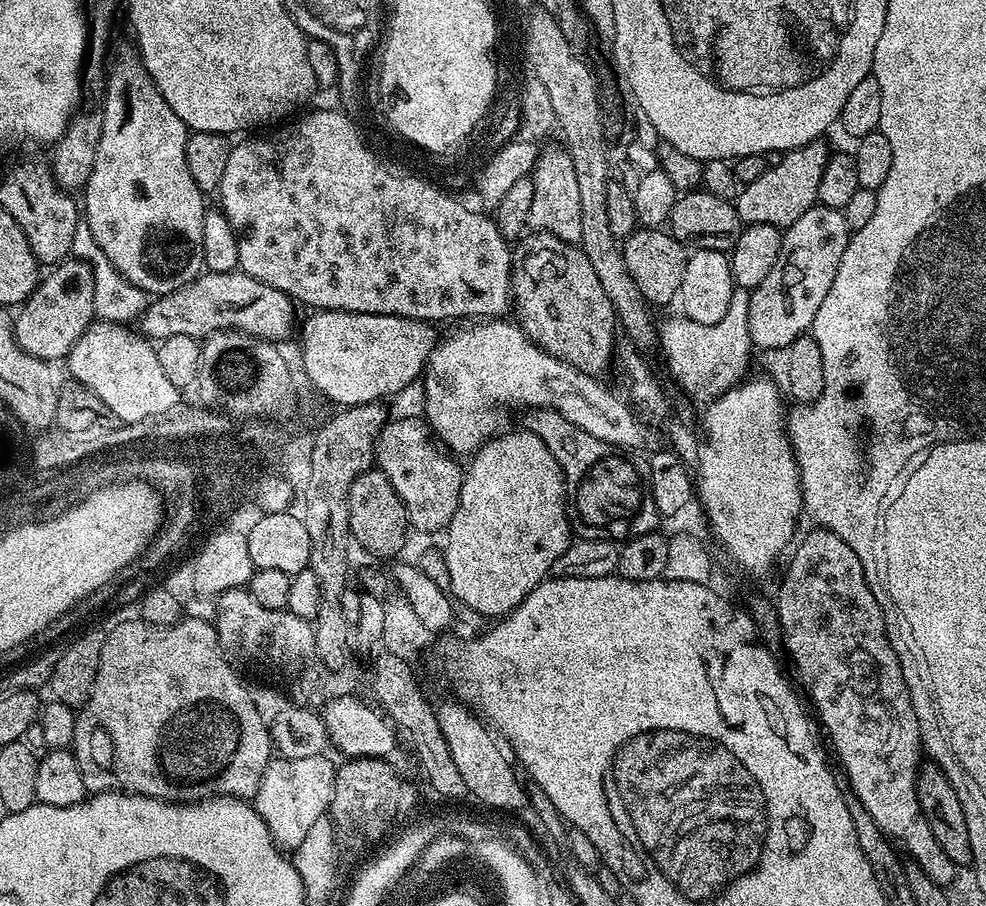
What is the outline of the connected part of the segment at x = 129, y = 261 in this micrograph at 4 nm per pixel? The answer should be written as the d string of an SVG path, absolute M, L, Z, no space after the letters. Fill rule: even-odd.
M116 42L109 47L107 54L107 84L102 93L102 100L104 100L104 108L102 108L102 130L101 137L98 138L97 157L94 158L88 184L82 189L82 196L84 196L84 204L82 200L82 220L88 224L90 233L94 236L94 240L98 242L98 246L105 252L106 257L134 286L140 288L141 291L152 298L169 296L174 290L186 286L205 271L204 259L202 258L202 222L206 211L206 205L204 205L206 196L205 193L200 191L198 182L194 182L194 178L186 166L186 142L190 130L184 125L182 118L178 118L178 114L174 114L170 102L166 102L166 98L162 98L158 86L152 81L146 70L144 59L140 56L140 49L136 47L135 43L117 44Z

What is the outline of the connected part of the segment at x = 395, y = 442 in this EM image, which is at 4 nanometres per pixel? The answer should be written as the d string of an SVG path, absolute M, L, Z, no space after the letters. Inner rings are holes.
M404 416L393 424L392 421L385 423L376 437L374 464L390 478L398 498L406 506L408 523L415 531L417 528L420 532L443 533L447 529L454 510L458 510L465 469L457 457L437 443L423 419Z

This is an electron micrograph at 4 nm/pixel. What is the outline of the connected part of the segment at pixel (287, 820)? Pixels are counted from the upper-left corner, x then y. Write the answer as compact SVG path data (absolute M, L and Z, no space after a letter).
M324 754L300 759L278 756L267 764L263 772L259 788L252 797L252 804L266 822L277 847L283 851L296 849L306 838L313 823L329 811L336 766L327 758Z

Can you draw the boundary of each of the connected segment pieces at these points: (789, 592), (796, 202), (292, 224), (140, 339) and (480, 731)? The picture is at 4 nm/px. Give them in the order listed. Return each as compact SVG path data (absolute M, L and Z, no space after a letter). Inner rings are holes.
M819 526L811 530L813 532L806 533L800 545L797 543L791 549L792 561L780 580L780 589L774 595L783 651L788 651L792 668L816 707L815 719L818 724L820 719L848 775L847 787L856 795L858 802L866 806L870 818L878 822L878 830L882 830L901 853L907 856L908 852L907 859L911 863L917 864L936 884L948 886L958 872L958 865L950 862L942 846L938 846L930 831L930 822L926 822L918 802L916 773L922 767L918 718L914 718L914 702L910 702L910 690L906 690L902 666L888 641L882 610L870 586L866 586L858 554L854 554L854 550L850 550L838 534Z
M823 139L811 140L801 148L785 152L782 162L768 165L762 178L743 185L734 201L741 225L769 224L783 230L798 222L806 210L817 207L818 186L822 183L822 170L826 170L830 155L830 149L824 143Z
M335 110L335 111L336 111L336 112L308 112L308 111L305 111L305 112L304 112L304 113L303 113L303 115L301 115L301 116L300 116L300 117L299 117L299 118L296 118L296 119L300 119L300 118L301 118L301 120L296 120L296 119L293 119L293 120L292 120L292 121L291 121L291 122L288 122L288 123L292 123L292 122L293 122L293 124L288 124L288 123L285 123L285 124L284 124L284 125L283 125L283 126L280 126L280 127L284 127L284 126L285 126L285 128L280 128L280 129L278 129L278 130L277 130L277 132L272 132L272 133L270 133L270 134L269 134L269 136L260 136L260 135L264 135L264 134L252 134L252 135L249 135L249 136L248 136L248 137L247 137L247 138L244 138L244 139L248 139L248 138L249 138L249 140L244 140L244 141L242 141L242 142L241 142L241 144L239 144L239 143L237 143L237 144L236 144L236 145L235 145L235 147L233 147L233 149L232 149L232 153L231 153L231 154L230 154L230 158L229 158L229 159L228 159L228 161L226 161L226 170L225 170L225 171L224 171L224 172L223 172L223 174L222 174L222 182L221 182L221 183L220 183L220 187L219 187L219 189L218 189L218 197L219 197L219 196L220 196L220 204L221 204L221 205L220 205L220 204L219 204L219 207L220 207L220 208L221 208L221 209L222 209L222 211L223 211L223 213L224 213L224 216L225 216L225 217L226 217L226 219L227 219L227 220L228 220L228 221L229 221L229 222L230 222L230 226L231 226L231 227L232 227L232 228L233 228L233 230L234 230L234 231L235 231L235 232L236 232L236 241L237 241L237 242L238 242L238 262L239 262L239 263L240 263L240 267L239 267L239 271L241 271L241 272L244 272L244 273L246 273L246 274L247 274L247 276L252 276L252 277L254 277L254 278L255 278L255 280L257 280L257 281L258 281L258 282L266 282L266 286L274 286L274 287L275 287L275 288L277 288L277 289L278 289L278 290L282 290L282 291L283 291L283 292L284 292L284 293L285 293L285 294L286 294L286 295L287 295L287 296L290 296L290 297L292 297L292 299L293 299L293 301L295 301L295 303L296 303L296 304L297 304L297 305L300 305L300 304L309 304L309 306L310 306L310 307L308 307L308 308L309 308L309 309L312 309L312 310L317 310L317 309L324 309L324 310L326 310L326 311L348 311L348 312L361 312L361 313L362 313L362 314L372 314L372 315L394 315L394 316L405 316L405 317L406 317L406 318L410 318L410 319L411 319L411 320L427 320L427 321L429 321L429 322L437 322L437 321L436 321L436 320L460 320L460 319L462 319L462 318L463 318L463 316L472 316L472 317L468 317L468 318L500 318L500 317L503 317L503 316L504 316L504 315L505 315L505 313L504 313L504 311L506 311L506 310L507 310L507 308L508 308L508 311L509 311L509 308L510 308L510 305L511 305L511 304L512 304L512 253L513 253L513 251L514 251L514 248L513 248L513 245L512 245L512 244L511 244L511 243L510 243L510 241L509 241L509 240L508 240L508 239L507 239L507 238L506 238L506 237L504 237L504 236L503 236L503 235L502 235L502 234L501 234L501 232L500 232L500 230L499 230L499 226L498 226L498 225L497 225L497 224L496 224L496 221L495 221L495 219L493 219L493 217L492 217L492 216L491 216L491 215L488 215L488 214L487 214L487 215L484 215L484 214L482 214L482 213L475 213L475 212L473 212L473 211L469 211L469 210L465 210L465 208L462 208L462 207L461 207L461 206L460 206L460 205L459 205L459 204L458 204L458 203L454 203L454 204L452 204L452 200L448 200L448 197L446 197L446 196L440 196L440 192L432 192L432 188L428 188L428 184L427 184L427 183L417 183L417 182L416 182L416 180L412 180L412 181L409 181L409 180L396 180L396 176L391 176L391 175L390 175L390 173L388 173L388 170L387 170L387 167L385 167L385 165L384 165L384 164L383 164L383 163L381 163L381 161L380 161L380 164L379 164L379 162L378 162L378 161L376 161L376 156L375 156L375 154L374 154L374 153L372 153L372 152L371 152L371 150L370 150L370 149L368 149L368 148L367 148L367 146L366 146L366 145L364 145L364 140L363 140L363 138L362 138L362 137L360 137L360 132L359 132L359 130L358 130L358 129L356 129L356 128L355 128L355 126L354 126L354 125L352 125L352 124L351 124L351 122L350 122L350 121L348 121L348 120L351 120L351 119L349 119L349 117L348 117L348 116L347 116L347 115L345 115L345 113L344 113L344 112L343 112L343 111L340 111L340 110Z
M93 322L84 331L82 338L78 338L78 342L66 357L66 365L68 364L69 370L72 371L71 379L77 380L79 384L98 394L98 398L102 398L102 402L106 402L108 409L120 419L121 425L142 423L151 416L163 417L164 412L175 410L176 403L182 396L181 389L175 388L162 371L155 347L143 335L135 331L132 333L130 328L123 323Z
M449 698L445 704L437 703L435 709L438 726L442 726L442 738L446 738L446 746L450 746L450 758L454 758L454 766L458 766L458 774L462 774L462 782L466 782L468 796L478 800L476 802L479 805L485 808L497 808L504 814L515 814L514 812L523 804L525 806L526 792L524 796L524 788L516 777L517 769L506 755L505 749L503 747L500 749L496 745L497 737L489 731L484 722L452 698Z

